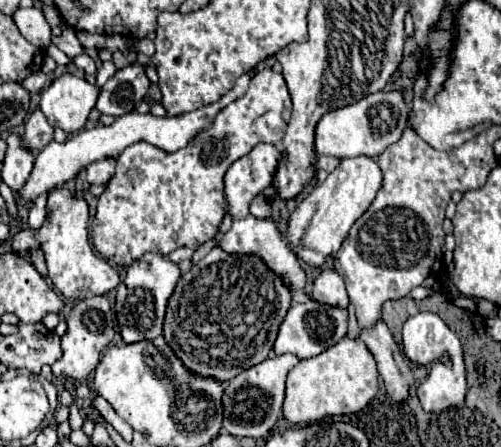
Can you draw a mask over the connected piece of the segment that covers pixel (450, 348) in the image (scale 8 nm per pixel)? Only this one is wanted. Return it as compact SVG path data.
M416 313L408 317L402 329L402 337L406 359L428 369L426 379L418 385L418 399L422 403L422 409L426 413L440 413L450 407L460 407L468 389L460 337L436 313Z

